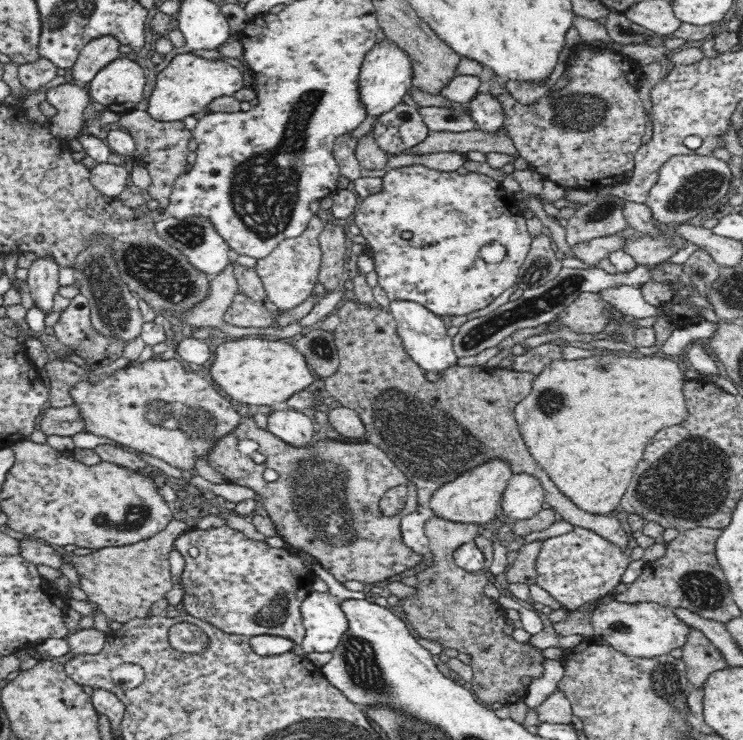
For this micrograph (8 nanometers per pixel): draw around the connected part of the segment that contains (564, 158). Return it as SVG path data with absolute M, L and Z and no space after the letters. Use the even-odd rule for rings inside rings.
M586 48L580 50L580 54L570 56L570 62L567 62L566 70L562 74L562 78L567 80L565 86L546 93L533 104L518 103L508 93L504 80L496 73L493 74L490 93L502 106L505 134L532 170L565 188L596 191L602 186L616 184L623 178L624 173L632 170L633 156L649 135L647 112L639 94L643 74L641 67L635 60L627 59L621 53L607 49L596 52Z

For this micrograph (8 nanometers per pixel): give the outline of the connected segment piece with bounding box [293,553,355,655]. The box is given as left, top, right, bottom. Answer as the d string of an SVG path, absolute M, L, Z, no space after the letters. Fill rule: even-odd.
M294 553L293 555L295 558L303 560L305 569L308 570L310 574L313 574L314 577L321 578L329 587L326 593L312 590L311 594L308 594L308 597L300 604L303 626L306 628L305 636L301 642L301 648L305 655L314 652L333 652L349 628L347 617L344 615L344 611L340 609L341 601L348 600L348 598L346 598L348 592L355 591L350 591L339 583L328 571L325 571L318 562L308 561L299 553Z

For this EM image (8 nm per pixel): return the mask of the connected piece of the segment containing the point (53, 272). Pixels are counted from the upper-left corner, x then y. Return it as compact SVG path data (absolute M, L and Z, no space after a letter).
M51 254L38 256L28 267L27 284L33 302L46 314L52 308L52 298L58 290L58 271L61 266L53 260Z

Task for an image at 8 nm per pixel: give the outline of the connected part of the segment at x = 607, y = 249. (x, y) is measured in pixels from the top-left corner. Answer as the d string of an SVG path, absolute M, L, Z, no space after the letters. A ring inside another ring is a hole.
M614 234L576 244L571 249L577 258L588 265L588 268L592 268L598 266L600 260L602 258L608 258L612 252L623 250L627 240L628 238Z

